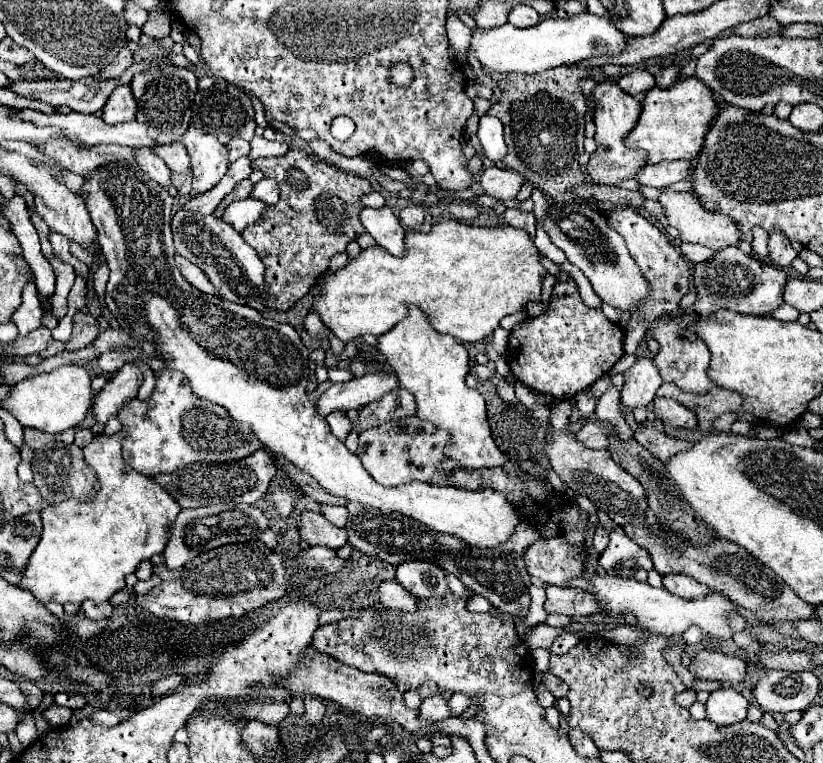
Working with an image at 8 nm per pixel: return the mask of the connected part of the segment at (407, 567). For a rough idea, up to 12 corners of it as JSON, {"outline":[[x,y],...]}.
{"outline":[[432,562],[396,566],[396,580],[416,598],[444,596],[446,572]]}

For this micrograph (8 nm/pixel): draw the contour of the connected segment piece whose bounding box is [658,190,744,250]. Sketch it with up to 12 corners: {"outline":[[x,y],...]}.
{"outline":[[692,192],[658,200],[682,242],[710,250],[736,246],[740,228],[708,212]]}

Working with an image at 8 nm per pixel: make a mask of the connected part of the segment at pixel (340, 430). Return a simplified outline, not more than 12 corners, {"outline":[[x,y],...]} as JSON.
{"outline":[[332,412],[326,416],[332,434],[346,440],[352,422],[346,412]]}

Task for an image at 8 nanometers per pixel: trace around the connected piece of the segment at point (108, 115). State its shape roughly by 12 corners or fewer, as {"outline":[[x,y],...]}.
{"outline":[[120,84],[102,108],[106,124],[136,120],[128,84]]}

